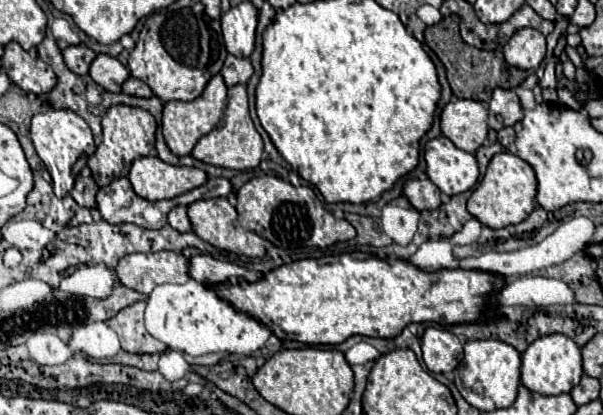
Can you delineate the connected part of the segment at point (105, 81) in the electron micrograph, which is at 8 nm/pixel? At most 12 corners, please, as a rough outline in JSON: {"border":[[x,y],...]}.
{"border":[[97,55],[91,79],[109,93],[121,93],[127,67]]}

